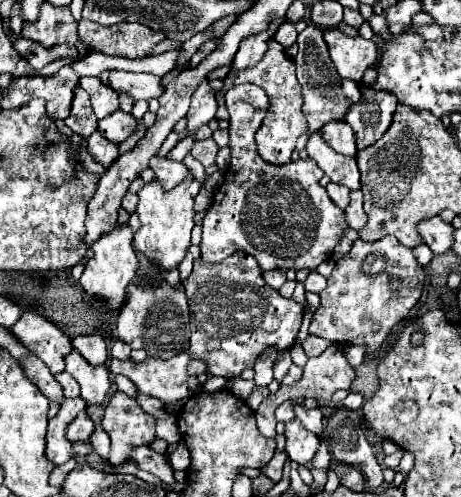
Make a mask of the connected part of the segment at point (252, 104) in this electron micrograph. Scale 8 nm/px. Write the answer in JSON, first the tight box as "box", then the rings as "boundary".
{"box":[201,84,347,272],"boundary":[[[239,84],[233,86],[225,94],[225,104],[229,110],[229,148],[231,148],[231,164],[225,172],[223,184],[213,196],[213,202],[203,218],[203,254],[201,258],[217,264],[223,262],[227,256],[231,256],[237,250],[249,252],[255,256],[263,272],[283,268],[283,270],[315,270],[321,262],[329,260],[333,254],[333,248],[339,244],[339,238],[347,230],[347,224],[343,220],[343,210],[331,202],[325,188],[319,184],[323,178],[323,170],[317,166],[313,158],[307,160],[293,160],[283,166],[275,166],[265,162],[255,146],[255,132],[259,130],[265,114],[267,114],[267,94],[253,84]]]}

